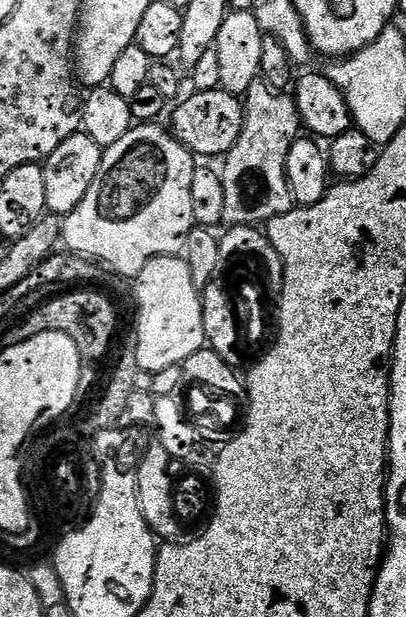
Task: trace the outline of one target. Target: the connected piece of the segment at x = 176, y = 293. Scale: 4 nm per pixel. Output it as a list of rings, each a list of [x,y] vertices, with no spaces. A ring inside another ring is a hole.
[[[185,257],[153,258],[138,273],[134,294],[138,297],[138,343],[132,346],[139,371],[155,374],[181,366],[192,352],[206,346],[202,296],[192,280]]]

